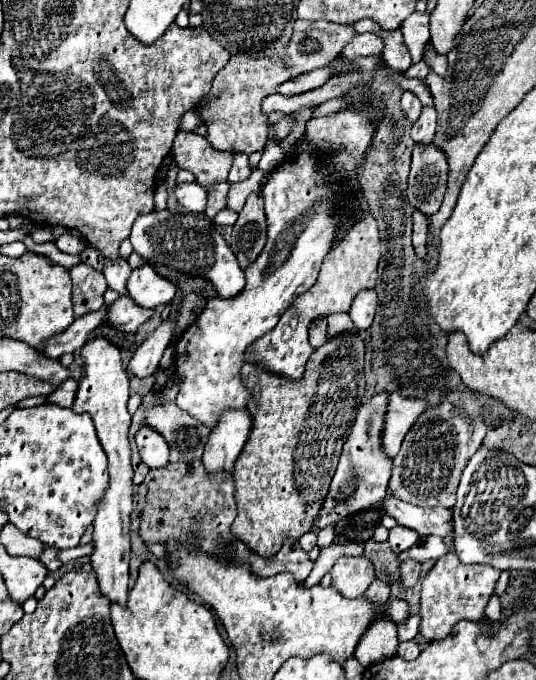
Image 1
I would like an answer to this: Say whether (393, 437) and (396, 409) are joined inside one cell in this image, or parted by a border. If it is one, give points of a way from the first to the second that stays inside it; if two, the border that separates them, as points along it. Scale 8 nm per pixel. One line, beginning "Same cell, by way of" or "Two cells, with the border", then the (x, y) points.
Same cell, by way of (401, 419)

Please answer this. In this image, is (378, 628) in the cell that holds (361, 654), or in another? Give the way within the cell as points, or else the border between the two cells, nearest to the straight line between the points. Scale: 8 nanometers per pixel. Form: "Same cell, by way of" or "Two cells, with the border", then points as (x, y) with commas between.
Same cell, by way of (373, 641)

